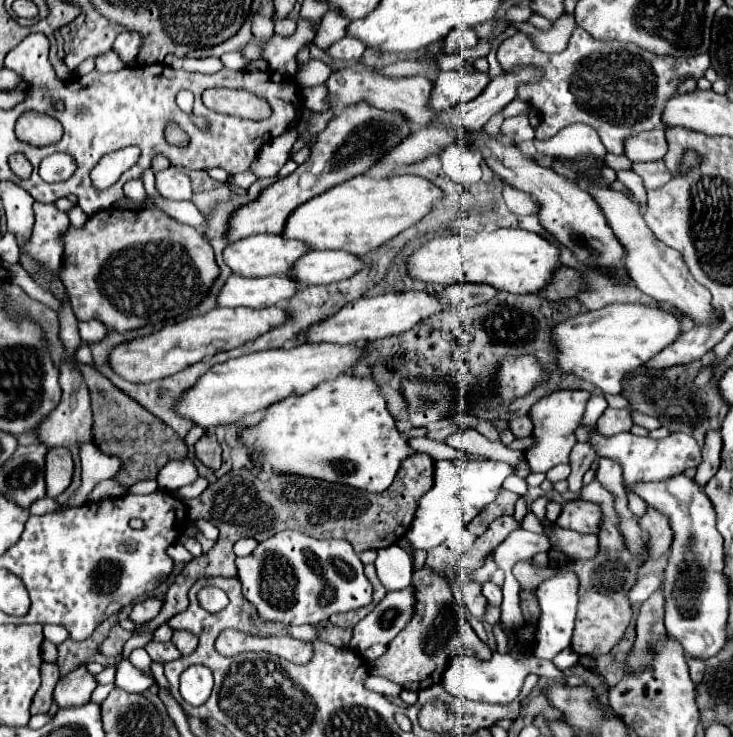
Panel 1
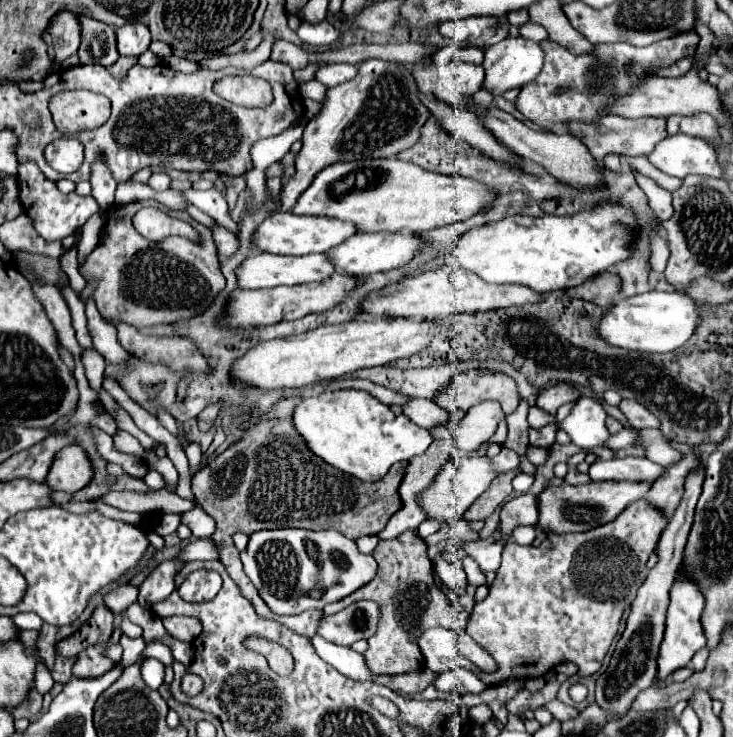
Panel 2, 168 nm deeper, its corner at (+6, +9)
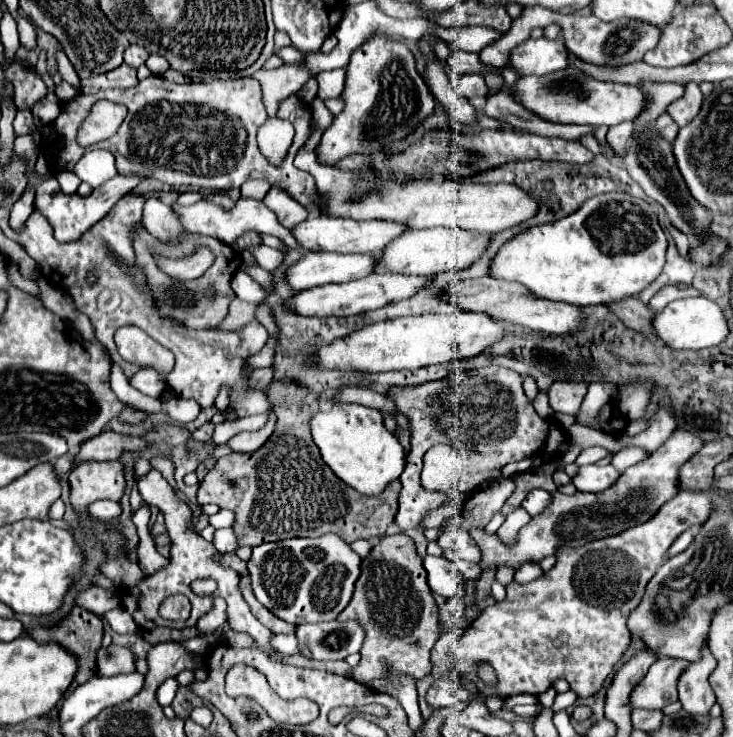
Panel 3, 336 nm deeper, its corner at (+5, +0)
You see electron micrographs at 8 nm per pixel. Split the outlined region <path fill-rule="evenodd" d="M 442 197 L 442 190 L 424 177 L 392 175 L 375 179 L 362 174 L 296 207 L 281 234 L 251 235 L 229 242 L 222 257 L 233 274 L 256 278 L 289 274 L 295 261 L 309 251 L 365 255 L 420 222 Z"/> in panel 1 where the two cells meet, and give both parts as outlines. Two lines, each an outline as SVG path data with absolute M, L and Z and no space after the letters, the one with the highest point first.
M362 174L296 207L286 219L281 236L304 242L309 251L345 251L361 256L420 222L442 197L442 190L424 177L392 175L375 179Z
M259 234L229 242L223 249L222 257L224 263L232 269L233 274L240 274L240 277L256 278L268 277L270 275L289 274L292 265L309 252L307 244L301 241L288 240L281 234Z

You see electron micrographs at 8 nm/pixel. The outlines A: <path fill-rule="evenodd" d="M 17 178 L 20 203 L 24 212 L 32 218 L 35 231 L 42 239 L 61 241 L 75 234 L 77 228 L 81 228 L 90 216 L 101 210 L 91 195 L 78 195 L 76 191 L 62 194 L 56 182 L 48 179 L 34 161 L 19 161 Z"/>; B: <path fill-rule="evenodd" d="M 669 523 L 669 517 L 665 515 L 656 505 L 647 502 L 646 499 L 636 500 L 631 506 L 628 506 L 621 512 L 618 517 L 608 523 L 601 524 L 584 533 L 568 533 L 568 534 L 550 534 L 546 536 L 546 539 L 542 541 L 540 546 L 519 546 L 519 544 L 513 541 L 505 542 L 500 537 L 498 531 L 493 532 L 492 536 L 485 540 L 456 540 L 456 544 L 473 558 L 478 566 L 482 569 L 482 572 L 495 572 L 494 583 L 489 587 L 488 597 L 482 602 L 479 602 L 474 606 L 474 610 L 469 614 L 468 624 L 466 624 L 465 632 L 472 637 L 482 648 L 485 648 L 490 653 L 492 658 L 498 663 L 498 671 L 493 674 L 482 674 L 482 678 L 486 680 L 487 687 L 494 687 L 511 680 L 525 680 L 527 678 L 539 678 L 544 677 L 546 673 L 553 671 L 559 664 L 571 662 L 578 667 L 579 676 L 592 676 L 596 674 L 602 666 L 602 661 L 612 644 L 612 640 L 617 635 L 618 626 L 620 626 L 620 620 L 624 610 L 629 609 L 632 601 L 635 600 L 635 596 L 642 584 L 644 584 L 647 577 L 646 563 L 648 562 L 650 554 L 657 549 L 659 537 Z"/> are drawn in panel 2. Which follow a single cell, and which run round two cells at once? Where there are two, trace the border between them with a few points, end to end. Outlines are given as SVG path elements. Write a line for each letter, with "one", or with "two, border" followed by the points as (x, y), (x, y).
A: one
B: two, border (506, 542), (502, 546), (500, 564), (496, 573)

